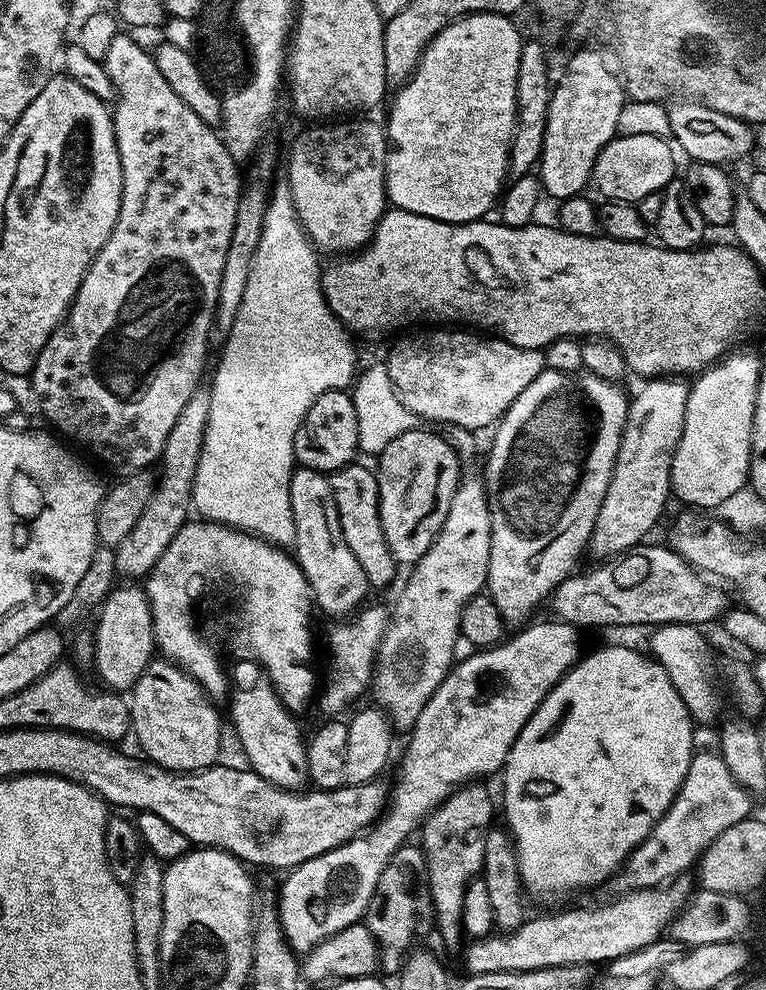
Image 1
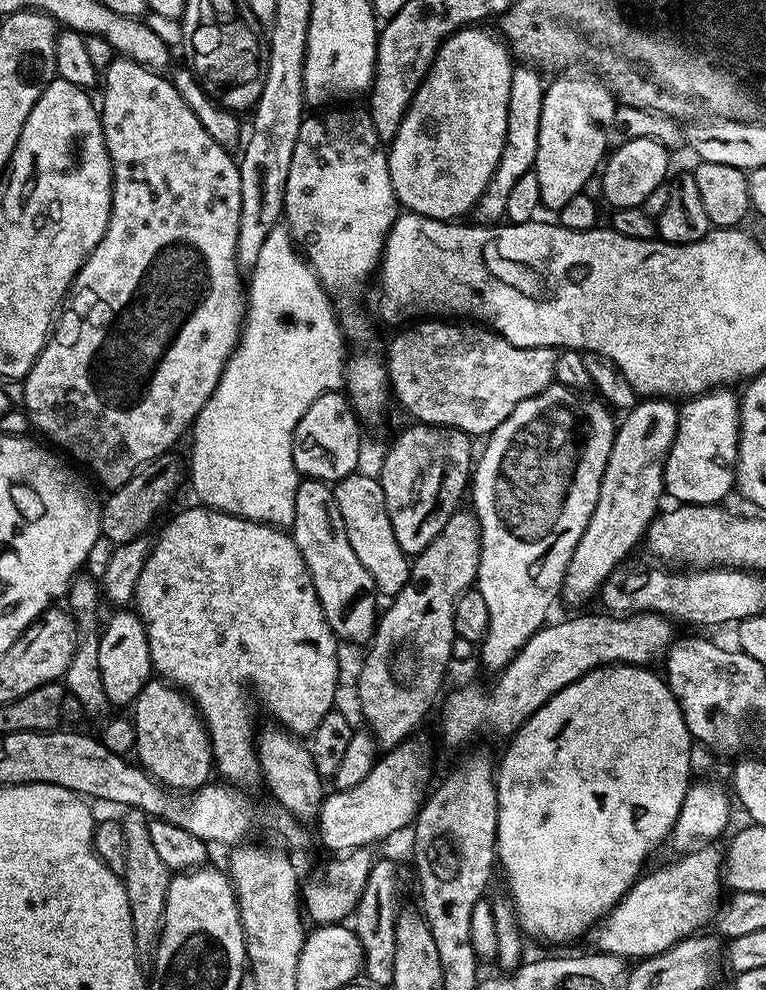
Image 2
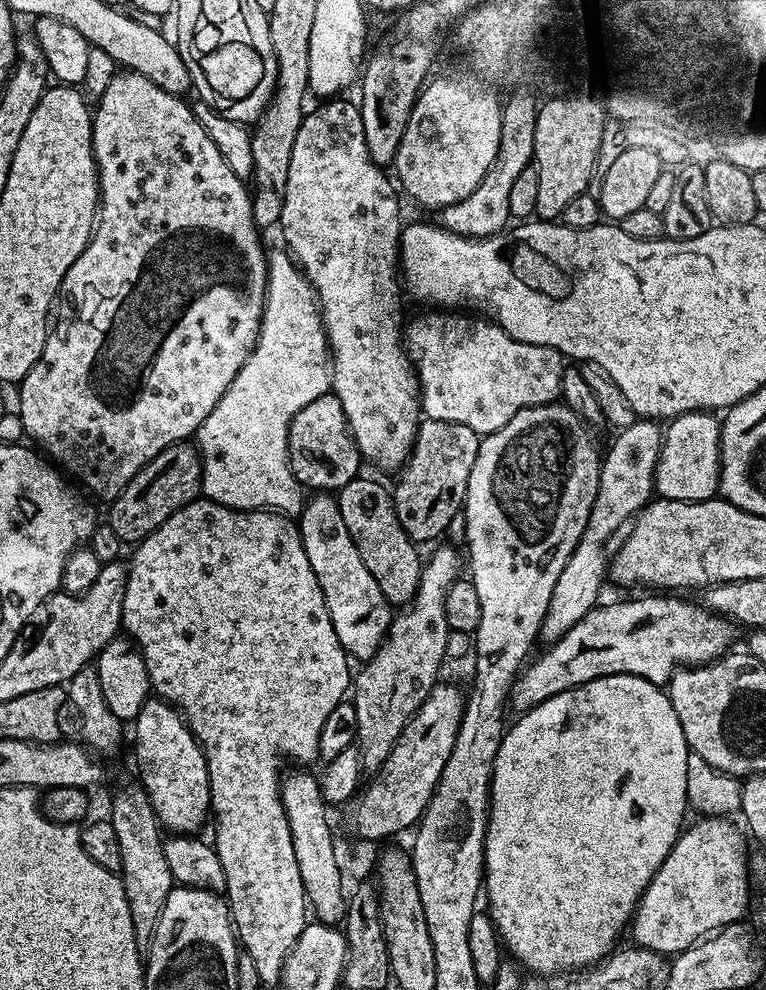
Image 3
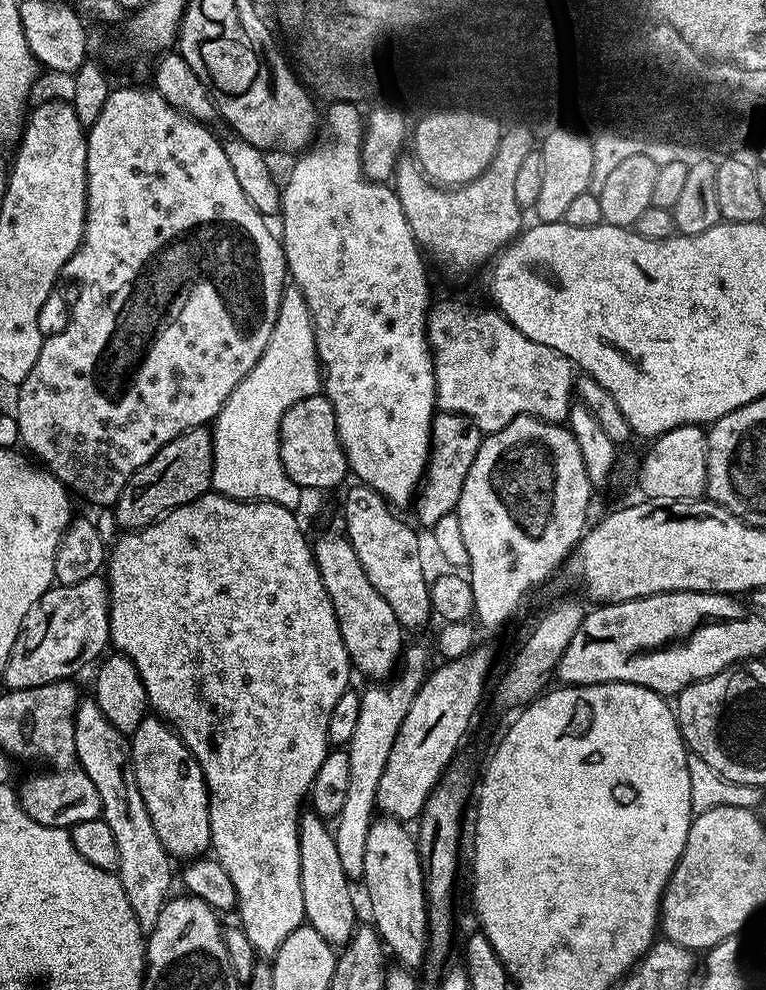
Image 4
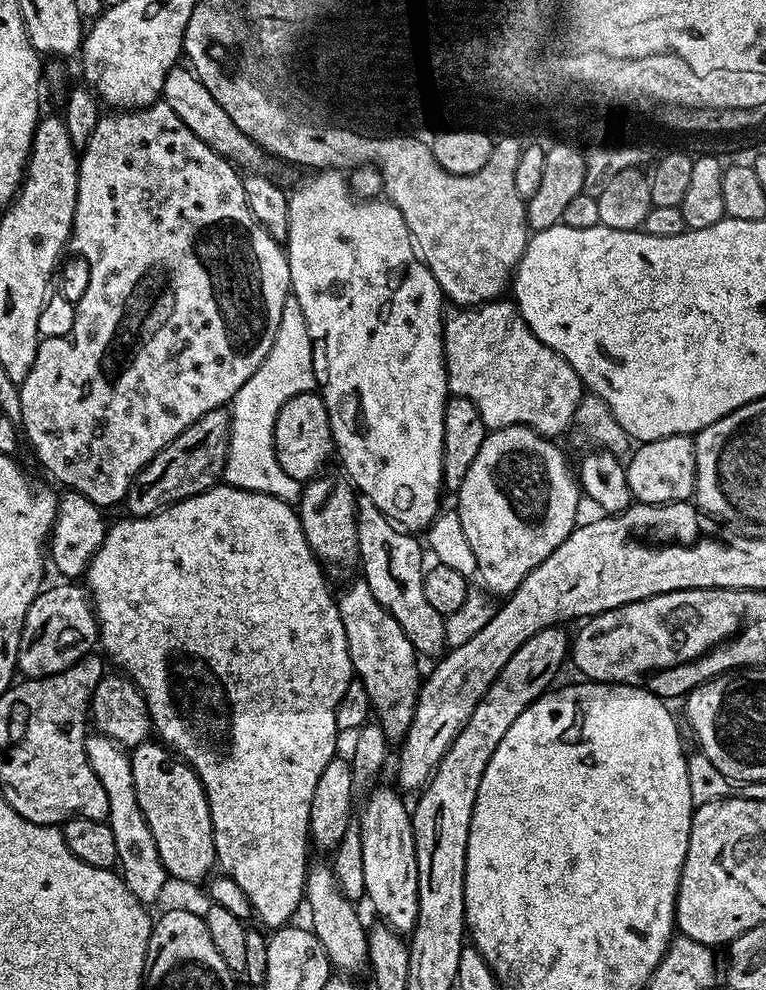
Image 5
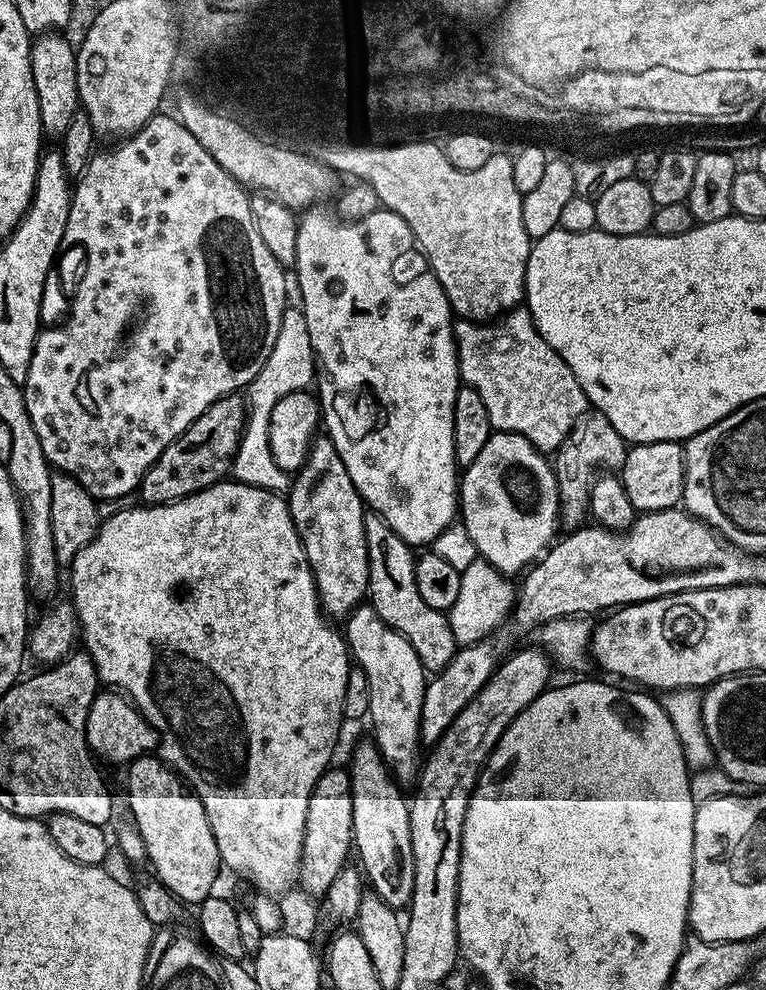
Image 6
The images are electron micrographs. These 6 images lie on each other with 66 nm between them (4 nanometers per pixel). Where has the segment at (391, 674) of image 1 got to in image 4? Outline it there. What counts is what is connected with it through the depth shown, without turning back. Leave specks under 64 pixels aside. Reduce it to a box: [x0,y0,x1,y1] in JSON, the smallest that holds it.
[334,646,429,881]

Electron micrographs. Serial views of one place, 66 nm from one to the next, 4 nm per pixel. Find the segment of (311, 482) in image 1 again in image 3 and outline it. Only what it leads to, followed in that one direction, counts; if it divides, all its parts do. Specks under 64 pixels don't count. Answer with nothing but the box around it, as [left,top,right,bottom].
[298,490,394,662]

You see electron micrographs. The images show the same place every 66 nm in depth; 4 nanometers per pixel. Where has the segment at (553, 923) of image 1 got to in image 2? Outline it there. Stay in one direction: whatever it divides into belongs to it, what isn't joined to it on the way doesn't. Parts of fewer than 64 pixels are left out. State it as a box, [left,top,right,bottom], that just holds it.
[595,846,722,958]

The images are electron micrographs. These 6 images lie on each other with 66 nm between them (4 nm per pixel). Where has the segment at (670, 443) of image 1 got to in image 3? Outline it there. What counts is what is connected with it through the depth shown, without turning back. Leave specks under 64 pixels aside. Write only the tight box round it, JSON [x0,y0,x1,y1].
[539,419,665,642]

